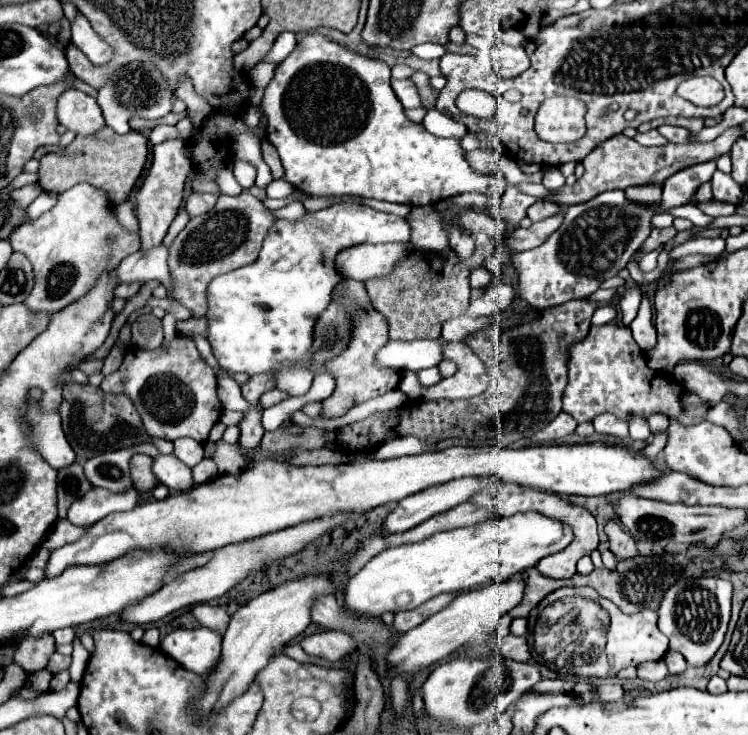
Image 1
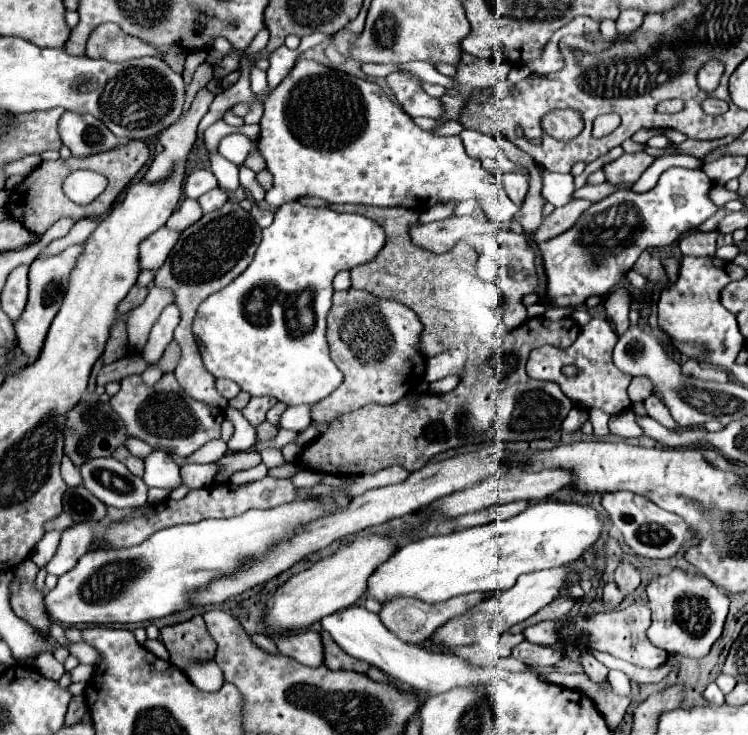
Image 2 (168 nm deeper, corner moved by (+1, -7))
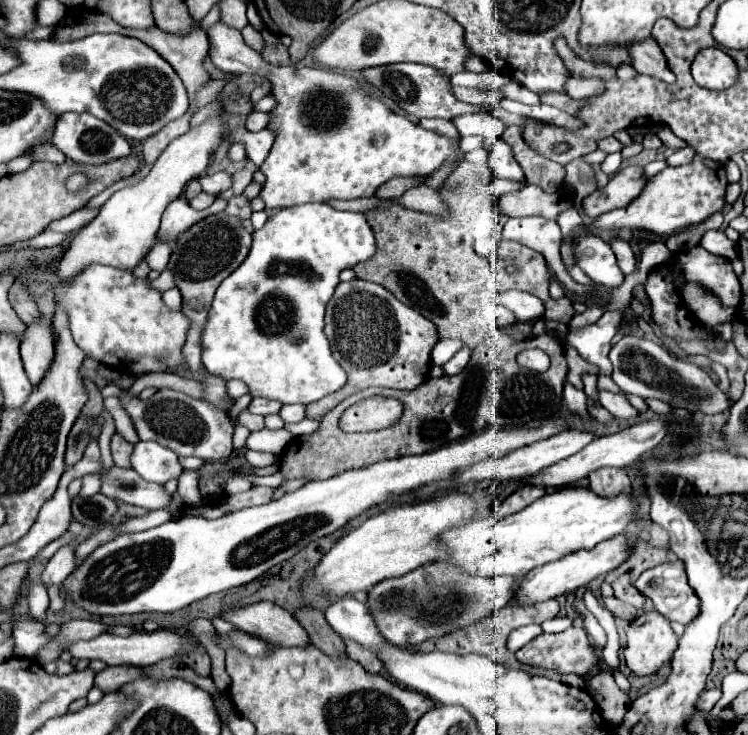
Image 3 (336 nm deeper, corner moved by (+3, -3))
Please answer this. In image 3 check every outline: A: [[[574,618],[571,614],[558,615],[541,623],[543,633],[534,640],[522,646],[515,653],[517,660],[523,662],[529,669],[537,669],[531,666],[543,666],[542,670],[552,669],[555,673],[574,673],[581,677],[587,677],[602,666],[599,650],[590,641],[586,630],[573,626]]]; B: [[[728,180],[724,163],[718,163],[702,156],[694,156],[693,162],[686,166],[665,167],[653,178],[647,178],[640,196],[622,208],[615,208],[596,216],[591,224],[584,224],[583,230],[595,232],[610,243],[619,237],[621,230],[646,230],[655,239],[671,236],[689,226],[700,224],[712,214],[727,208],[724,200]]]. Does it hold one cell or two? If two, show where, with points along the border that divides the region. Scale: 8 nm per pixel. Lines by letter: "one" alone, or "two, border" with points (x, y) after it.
A: two, border (572, 627), (556, 633), (543, 633)
B: one

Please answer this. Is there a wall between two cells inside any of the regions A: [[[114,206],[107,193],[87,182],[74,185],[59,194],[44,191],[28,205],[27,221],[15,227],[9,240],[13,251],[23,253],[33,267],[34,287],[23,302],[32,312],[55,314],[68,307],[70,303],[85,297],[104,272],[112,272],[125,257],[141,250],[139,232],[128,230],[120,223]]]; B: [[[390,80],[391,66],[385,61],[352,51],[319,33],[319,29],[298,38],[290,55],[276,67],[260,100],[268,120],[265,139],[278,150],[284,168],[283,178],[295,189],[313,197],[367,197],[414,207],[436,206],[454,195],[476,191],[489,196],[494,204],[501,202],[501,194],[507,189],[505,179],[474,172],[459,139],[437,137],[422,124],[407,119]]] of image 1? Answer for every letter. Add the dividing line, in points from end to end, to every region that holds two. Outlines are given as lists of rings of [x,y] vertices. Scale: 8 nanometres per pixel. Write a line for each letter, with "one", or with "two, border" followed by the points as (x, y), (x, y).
A: two, border (59, 194), (57, 201), (51, 207), (36, 218), (27, 220)
B: one

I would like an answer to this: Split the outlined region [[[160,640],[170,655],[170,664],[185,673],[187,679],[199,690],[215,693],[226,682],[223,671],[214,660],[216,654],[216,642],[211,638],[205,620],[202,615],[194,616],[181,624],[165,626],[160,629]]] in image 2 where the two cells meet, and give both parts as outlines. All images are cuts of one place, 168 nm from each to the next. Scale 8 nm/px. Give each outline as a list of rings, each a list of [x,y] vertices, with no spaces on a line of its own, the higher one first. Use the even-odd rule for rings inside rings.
[[[202,615],[181,624],[160,629],[160,640],[170,655],[170,664],[187,671],[190,663],[208,662],[216,654],[216,642],[211,638]]]
[[[214,659],[208,662],[190,663],[184,673],[195,687],[206,692],[218,692],[226,682],[223,671]]]

